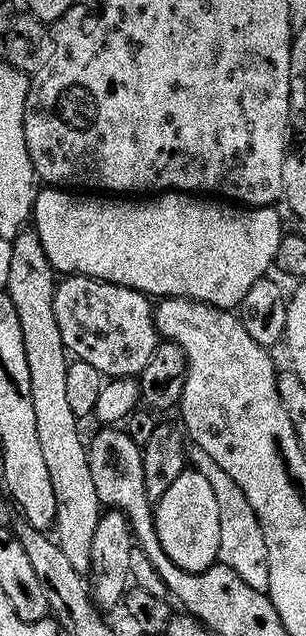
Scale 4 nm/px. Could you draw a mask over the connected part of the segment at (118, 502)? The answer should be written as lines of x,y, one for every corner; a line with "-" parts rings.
103,429
89,443
89,465
93,469
93,485
97,485
97,497
104,508
126,515
139,545
146,541
147,531
149,535
155,529
153,502
146,496
143,450
121,429

